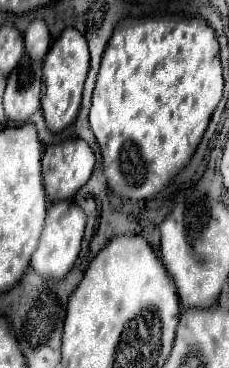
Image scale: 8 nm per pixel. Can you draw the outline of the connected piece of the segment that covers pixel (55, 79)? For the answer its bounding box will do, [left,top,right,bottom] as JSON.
[42,28,90,132]

